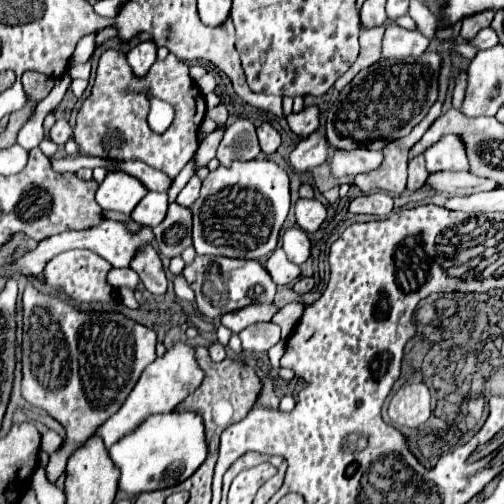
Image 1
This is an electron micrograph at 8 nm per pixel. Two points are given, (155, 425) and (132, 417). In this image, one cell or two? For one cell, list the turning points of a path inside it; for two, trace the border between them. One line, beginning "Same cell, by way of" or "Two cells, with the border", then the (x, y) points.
Two cells, with the border (108, 452), (110, 448), (113, 448), (114, 444), (118, 443), (118, 440), (135, 432), (136, 428), (141, 426), (150, 416), (166, 415), (175, 411)

